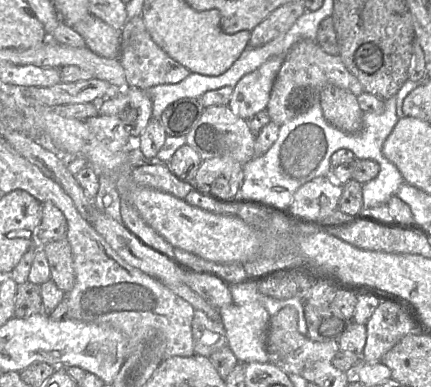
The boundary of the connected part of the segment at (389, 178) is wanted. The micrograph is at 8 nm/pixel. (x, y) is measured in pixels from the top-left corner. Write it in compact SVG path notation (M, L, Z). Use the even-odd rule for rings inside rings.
M383 154L383 160L378 163L378 176L362 184L363 209L378 207L396 195L399 188L406 183L398 168Z

